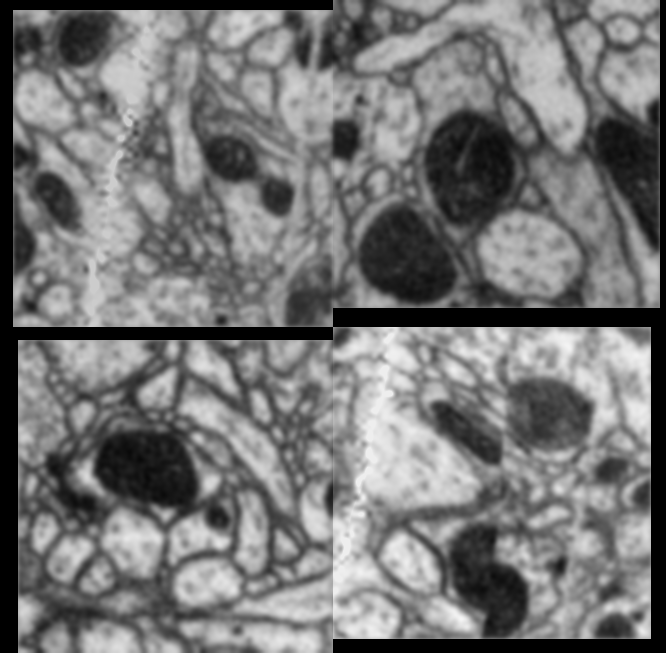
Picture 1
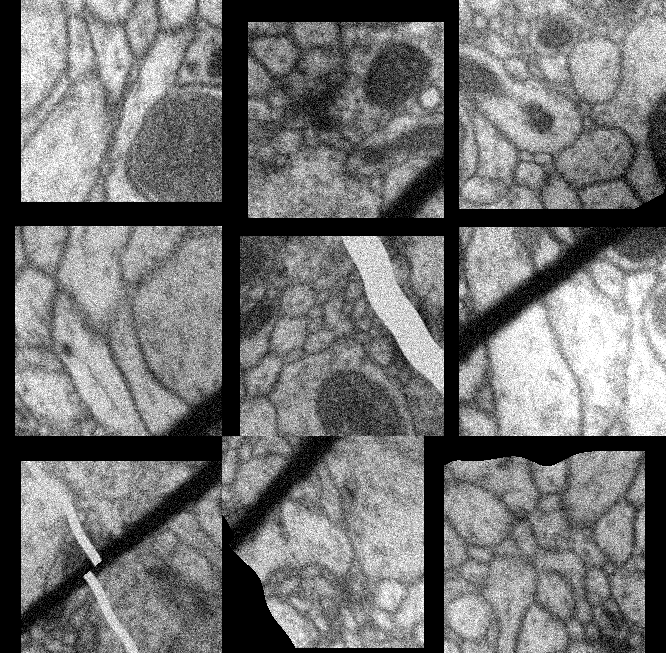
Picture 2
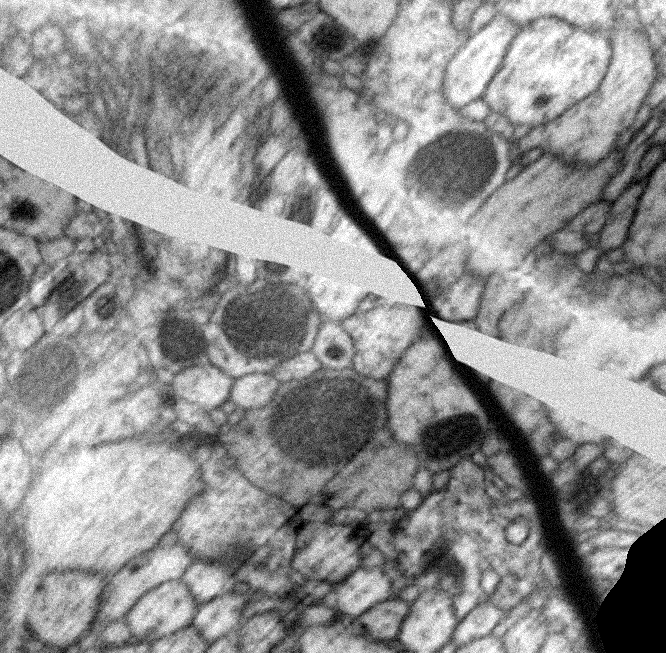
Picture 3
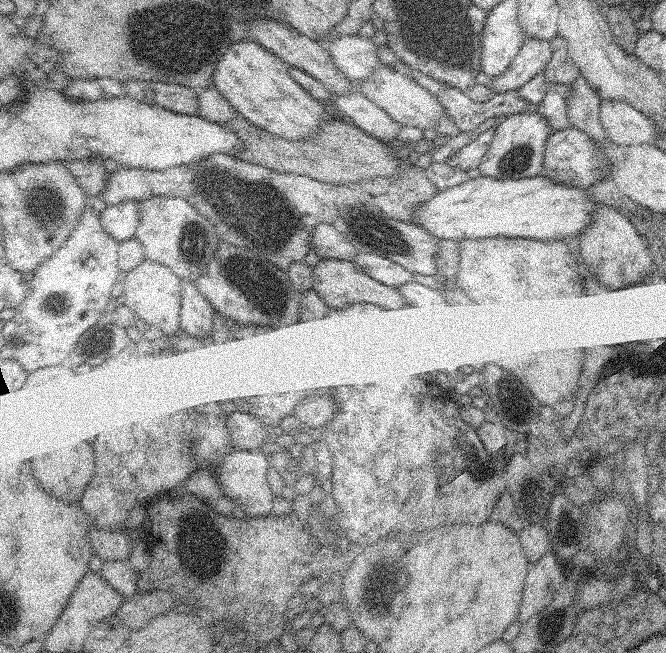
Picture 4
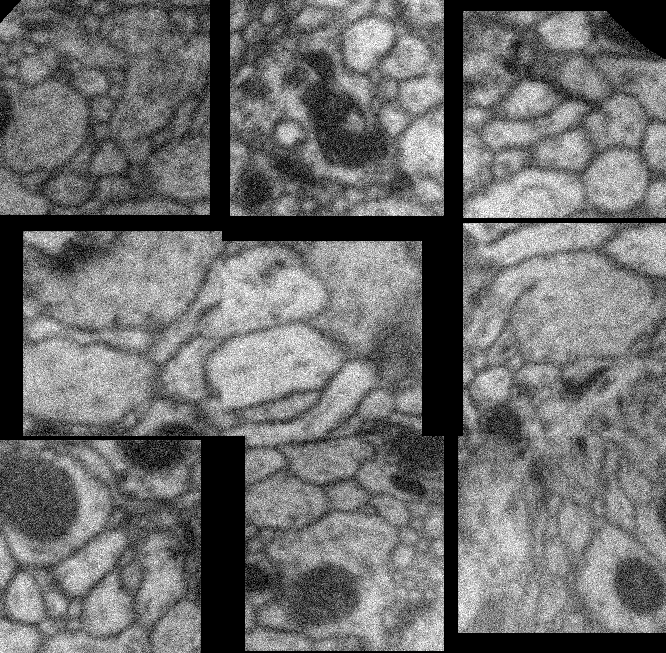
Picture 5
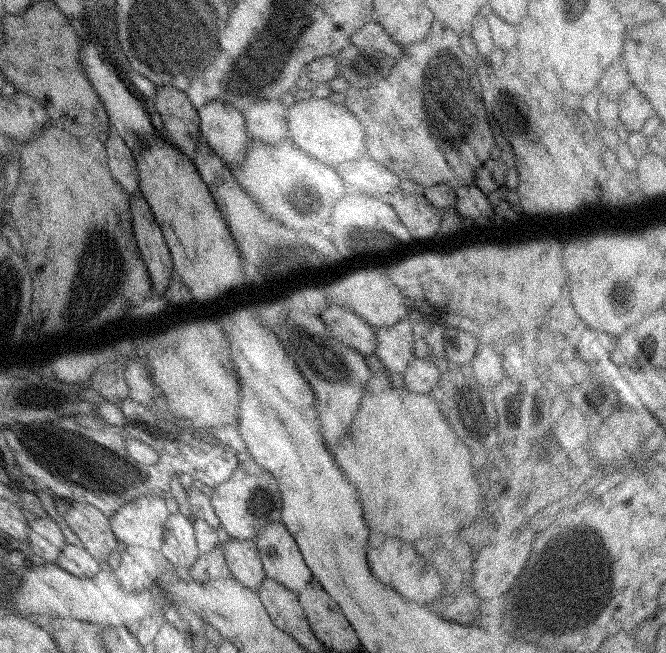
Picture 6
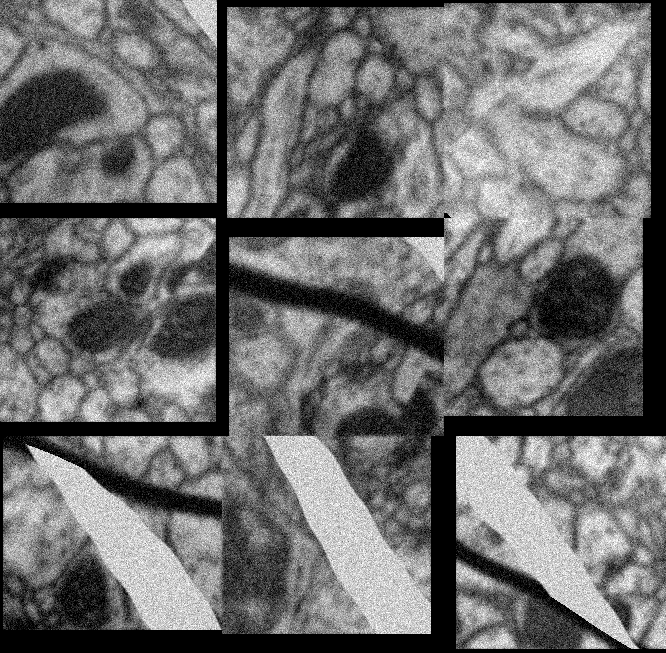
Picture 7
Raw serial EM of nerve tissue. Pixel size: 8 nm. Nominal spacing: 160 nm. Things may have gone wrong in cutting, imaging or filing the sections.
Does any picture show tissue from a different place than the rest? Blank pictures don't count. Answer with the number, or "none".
none

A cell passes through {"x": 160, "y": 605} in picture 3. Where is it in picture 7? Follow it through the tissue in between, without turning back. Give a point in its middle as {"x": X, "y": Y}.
{"x": 79, "y": 2}

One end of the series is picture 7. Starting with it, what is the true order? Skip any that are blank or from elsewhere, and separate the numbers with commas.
7, 1, 4, 6, 2, 5, 3

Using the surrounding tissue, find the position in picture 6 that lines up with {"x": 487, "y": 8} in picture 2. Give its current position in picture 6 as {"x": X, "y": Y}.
{"x": 327, "y": 132}

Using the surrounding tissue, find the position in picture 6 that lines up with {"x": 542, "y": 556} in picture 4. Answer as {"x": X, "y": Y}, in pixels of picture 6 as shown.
{"x": 606, "y": 352}

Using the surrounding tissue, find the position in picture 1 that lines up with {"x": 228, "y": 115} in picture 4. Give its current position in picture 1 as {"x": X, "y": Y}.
{"x": 568, "y": 224}

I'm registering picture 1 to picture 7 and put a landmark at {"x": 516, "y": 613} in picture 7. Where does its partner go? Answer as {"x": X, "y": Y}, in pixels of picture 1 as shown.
{"x": 376, "y": 515}

